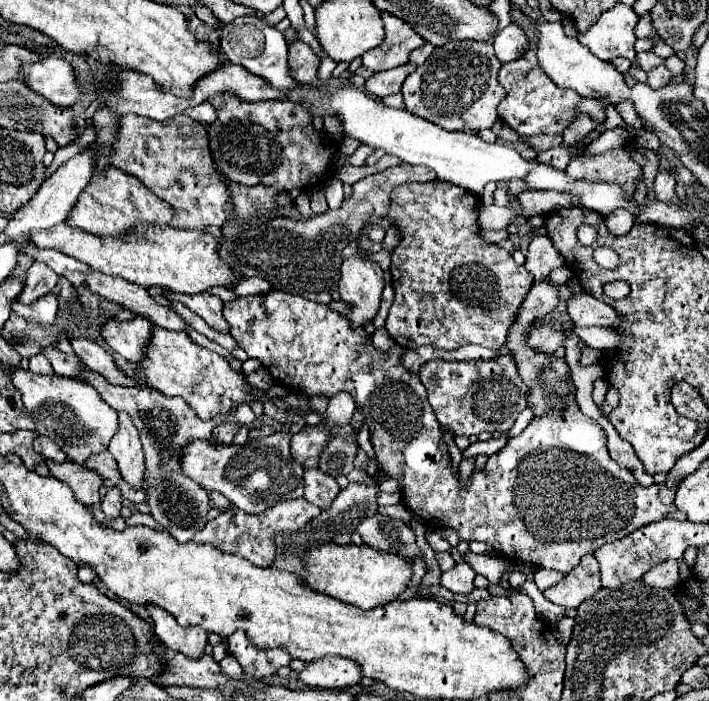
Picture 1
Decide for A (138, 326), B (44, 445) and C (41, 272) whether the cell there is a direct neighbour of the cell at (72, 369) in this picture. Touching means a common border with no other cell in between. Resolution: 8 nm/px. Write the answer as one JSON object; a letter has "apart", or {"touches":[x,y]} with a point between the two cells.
{"A":"apart","B":"apart","C":"apart"}

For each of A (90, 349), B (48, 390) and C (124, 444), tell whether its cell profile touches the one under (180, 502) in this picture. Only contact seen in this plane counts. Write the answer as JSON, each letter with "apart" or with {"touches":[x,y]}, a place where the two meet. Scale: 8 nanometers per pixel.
{"A":{"touches":[105,377]},"B":{"touches":[98,393]},"C":{"touches":[138,436]}}

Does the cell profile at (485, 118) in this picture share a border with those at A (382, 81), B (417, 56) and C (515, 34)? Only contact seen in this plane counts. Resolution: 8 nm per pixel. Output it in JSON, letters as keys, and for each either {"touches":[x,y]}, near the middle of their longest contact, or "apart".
{"A":{"touches":[405,78]},"B":{"touches":[427,58]},"C":{"touches":[494,51]}}

